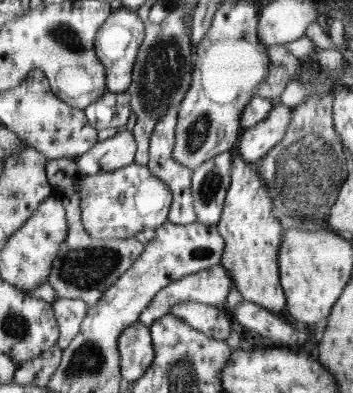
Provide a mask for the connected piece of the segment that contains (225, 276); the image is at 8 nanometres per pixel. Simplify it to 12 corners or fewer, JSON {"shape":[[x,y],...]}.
{"shape":[[221,264],[172,281],[139,320],[149,327],[178,302],[223,307],[234,287]]}

